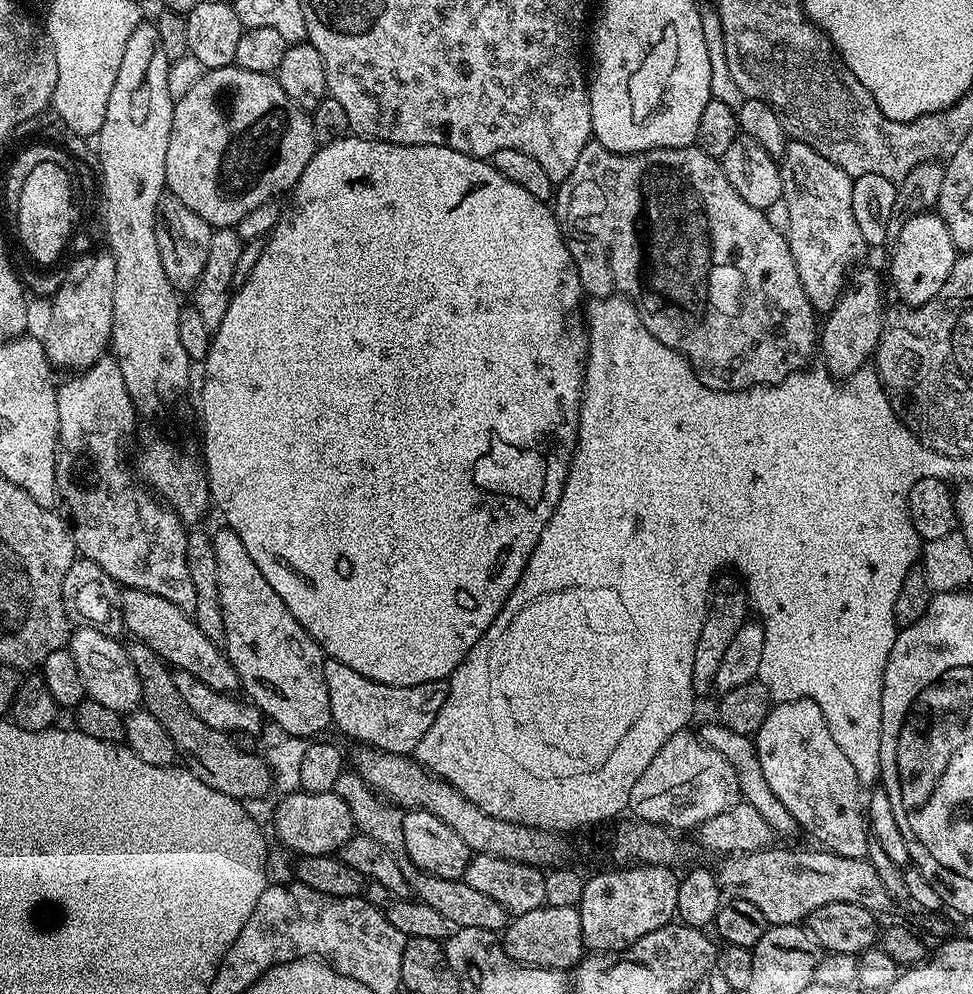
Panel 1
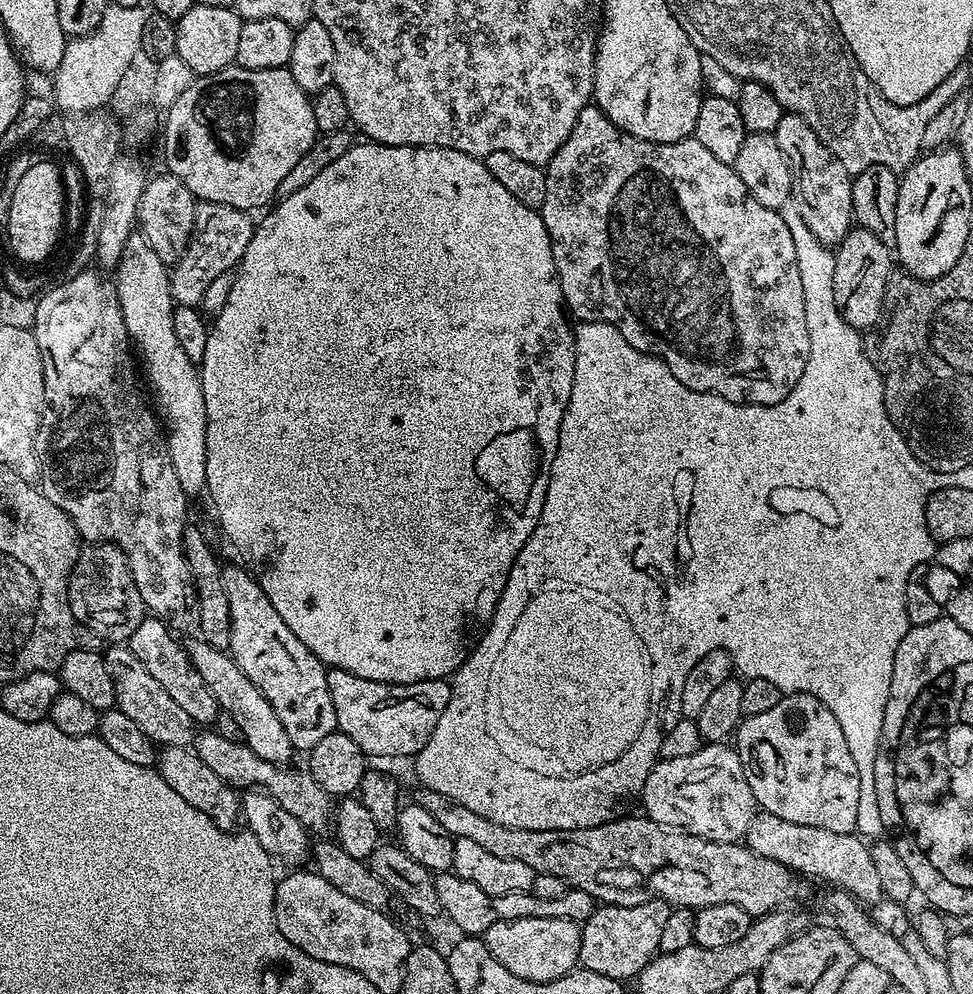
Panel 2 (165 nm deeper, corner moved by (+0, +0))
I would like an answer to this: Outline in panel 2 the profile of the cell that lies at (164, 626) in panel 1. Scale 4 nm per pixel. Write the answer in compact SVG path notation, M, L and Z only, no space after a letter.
M199 638L192 639L186 644L190 662L194 664L194 670L202 674L202 682L206 682L206 690L214 694L221 713L225 717L228 715L236 723L236 728L240 731L239 739L250 750L254 750L258 758L281 766L287 765L288 759L294 755L294 749L290 738L286 735L286 729L282 726L282 721L278 718L278 714L274 714L274 706L266 702L262 690L258 690L258 686L254 686L254 682L250 682L246 674L242 674L238 662L234 662L232 655L225 649L210 646Z

